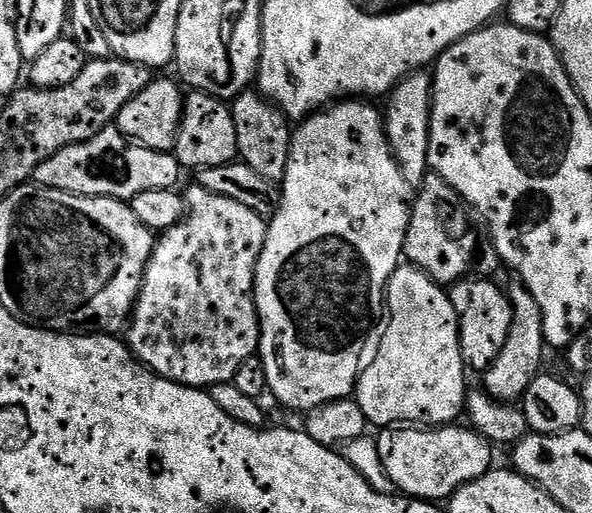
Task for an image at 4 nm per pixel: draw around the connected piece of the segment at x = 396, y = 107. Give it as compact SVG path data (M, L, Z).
M428 70L413 72L405 79L400 79L384 100L383 118L385 121L385 136L389 142L395 161L401 166L403 177L410 184L417 185L424 180L429 166L429 126L431 125L431 105L433 104L433 77Z

